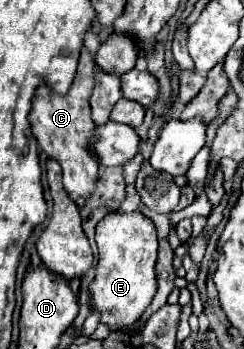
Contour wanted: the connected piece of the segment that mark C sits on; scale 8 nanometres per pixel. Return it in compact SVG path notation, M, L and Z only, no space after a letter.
M82 47L78 71L70 91L66 95L56 95L50 93L46 85L40 85L32 97L32 109L28 113L28 121L32 125L32 133L38 139L40 149L48 157L54 157L60 163L64 175L64 189L76 203L82 203L94 191L98 173L98 161L90 153L90 139L96 127L90 117L90 105L88 105L90 89L94 89L92 73L94 73L94 57L86 47Z

